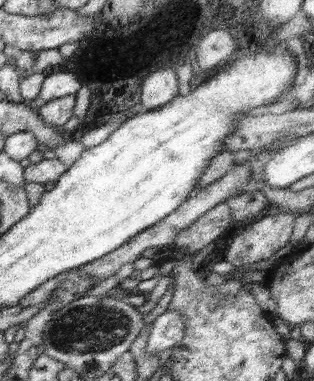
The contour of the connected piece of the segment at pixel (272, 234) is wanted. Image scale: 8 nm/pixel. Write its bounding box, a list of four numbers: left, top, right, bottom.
[225,210,297,266]

